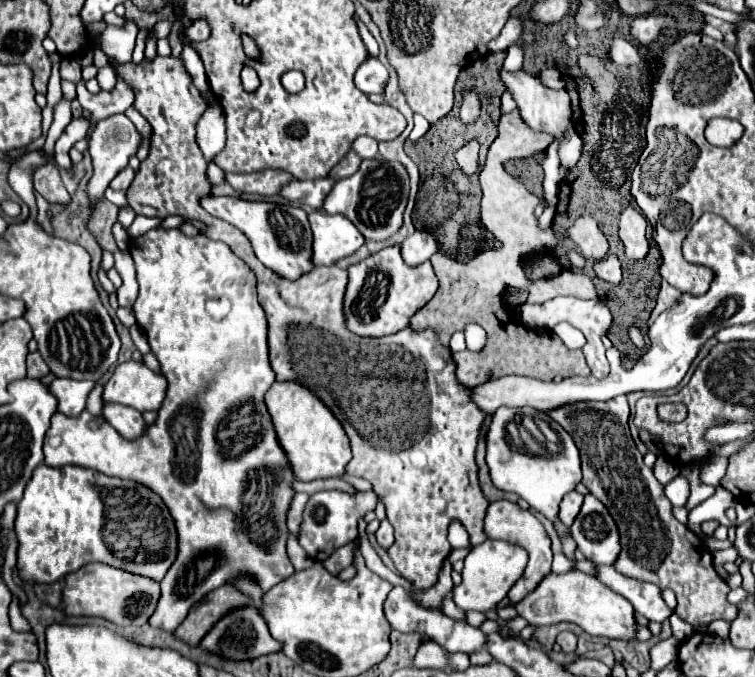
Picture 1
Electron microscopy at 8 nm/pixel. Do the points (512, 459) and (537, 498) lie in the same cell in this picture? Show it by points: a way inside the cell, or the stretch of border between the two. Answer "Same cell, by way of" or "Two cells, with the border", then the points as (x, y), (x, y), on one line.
Same cell, by way of (529, 478)

